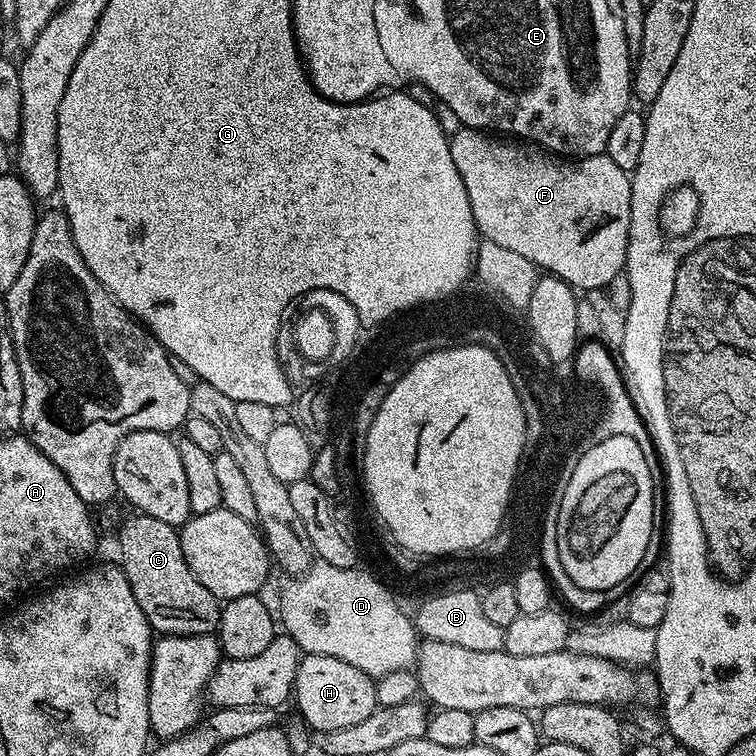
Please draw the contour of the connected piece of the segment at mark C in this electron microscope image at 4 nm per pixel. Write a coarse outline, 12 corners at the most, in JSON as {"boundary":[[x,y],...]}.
{"boundary":[[132,514],[118,566],[153,633],[211,636],[221,601],[177,528]]}

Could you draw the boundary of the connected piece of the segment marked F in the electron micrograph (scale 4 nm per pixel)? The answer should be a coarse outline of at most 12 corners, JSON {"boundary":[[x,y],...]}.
{"boundary":[[460,126],[484,240],[577,290],[624,272],[632,182]]}

